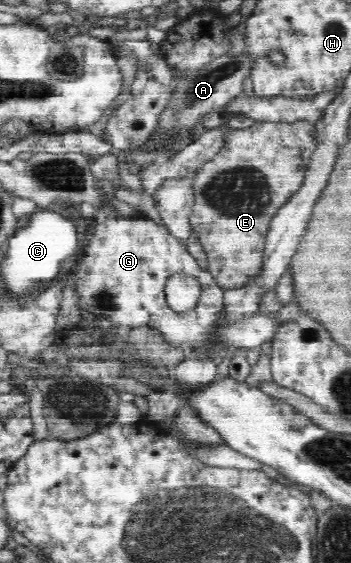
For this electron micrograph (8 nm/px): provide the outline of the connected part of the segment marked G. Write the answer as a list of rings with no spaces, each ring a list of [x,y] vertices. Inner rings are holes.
[[[115,213],[115,217],[113,217],[113,219],[107,219],[105,223],[99,223],[99,225],[95,227],[94,235],[91,237],[91,241],[89,241],[89,247],[87,247],[87,251],[85,251],[85,257],[83,257],[83,261],[81,261],[81,265],[79,265],[77,275],[75,275],[75,277],[79,279],[79,283],[76,285],[76,291],[80,297],[80,304],[83,305],[83,311],[85,311],[85,313],[93,313],[93,315],[101,315],[101,317],[109,319],[115,327],[119,325],[119,327],[129,327],[129,330],[131,330],[133,327],[141,328],[141,325],[145,325],[146,328],[155,329],[157,332],[161,333],[162,336],[165,337],[165,340],[175,347],[200,347],[200,345],[213,341],[209,340],[209,335],[211,335],[211,333],[217,333],[217,315],[219,315],[219,309],[217,309],[217,295],[221,295],[223,297],[225,289],[220,285],[217,285],[217,282],[208,270],[203,270],[203,268],[199,266],[197,259],[188,252],[186,244],[183,244],[179,238],[171,235],[171,232],[169,232],[165,224],[159,224],[144,216],[123,217]],[[178,273],[192,275],[193,277],[196,277],[199,284],[201,284],[202,293],[199,298],[199,302],[197,303],[197,308],[194,311],[177,313],[167,306],[164,286],[169,277]]]

